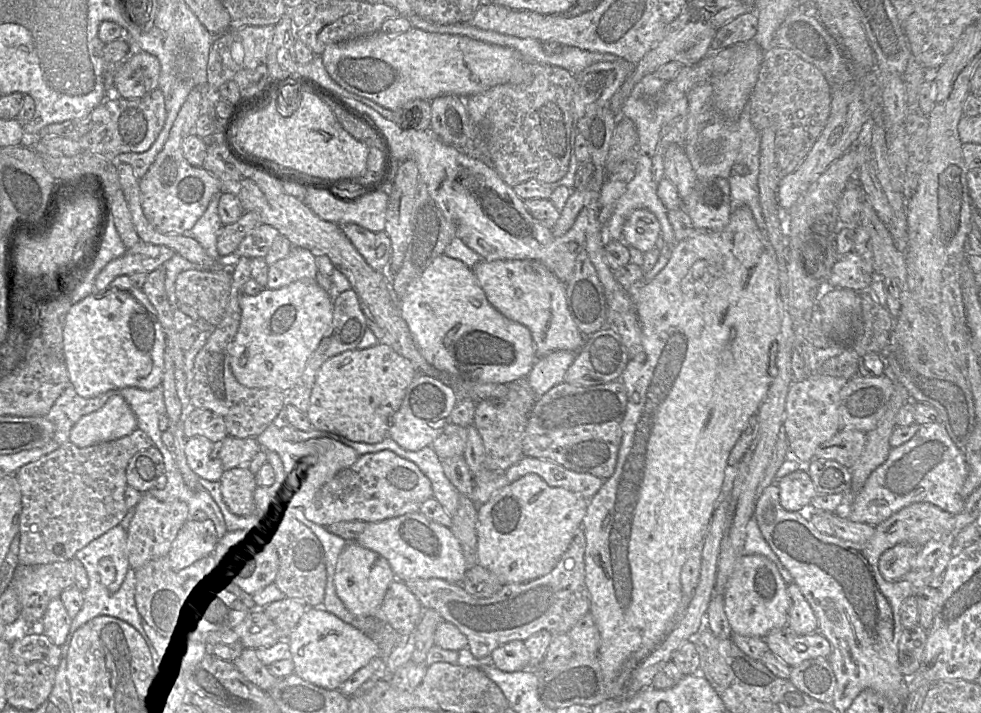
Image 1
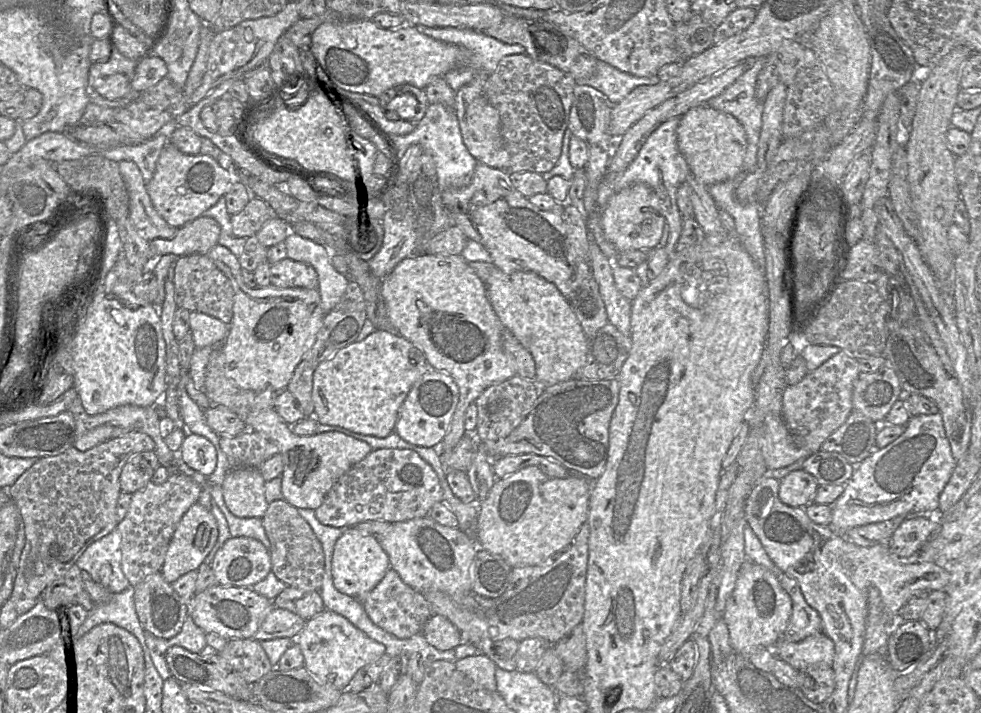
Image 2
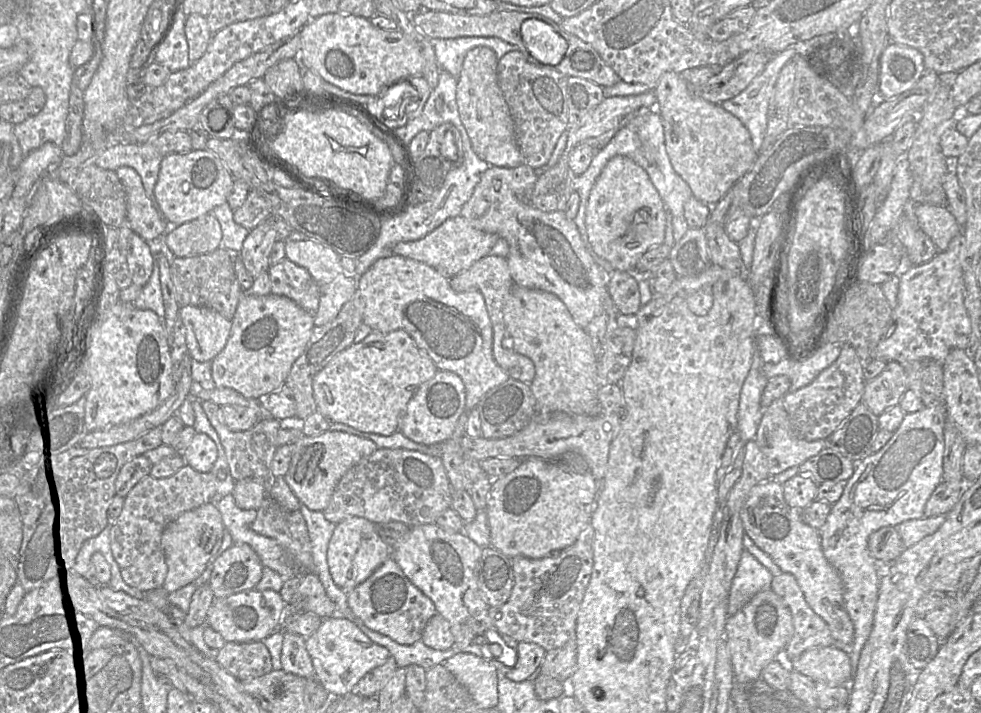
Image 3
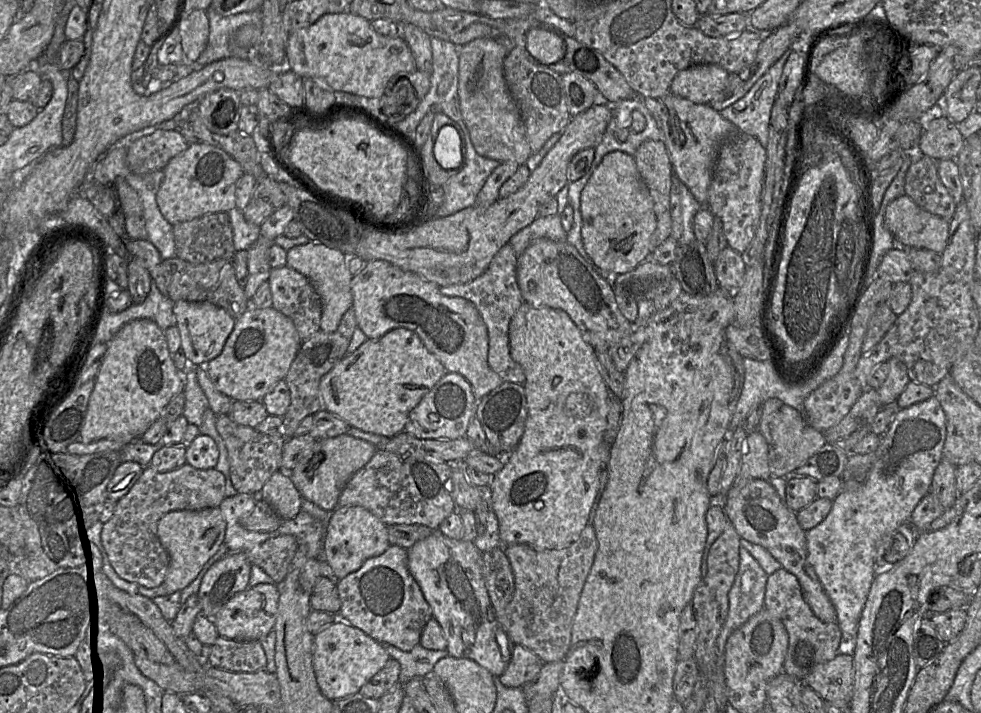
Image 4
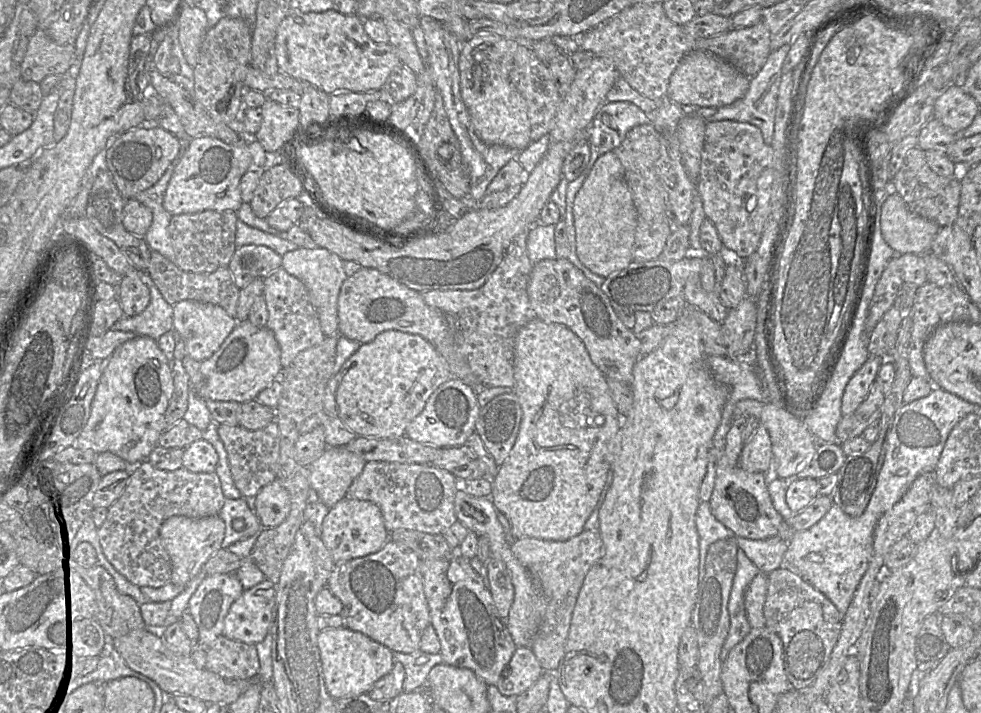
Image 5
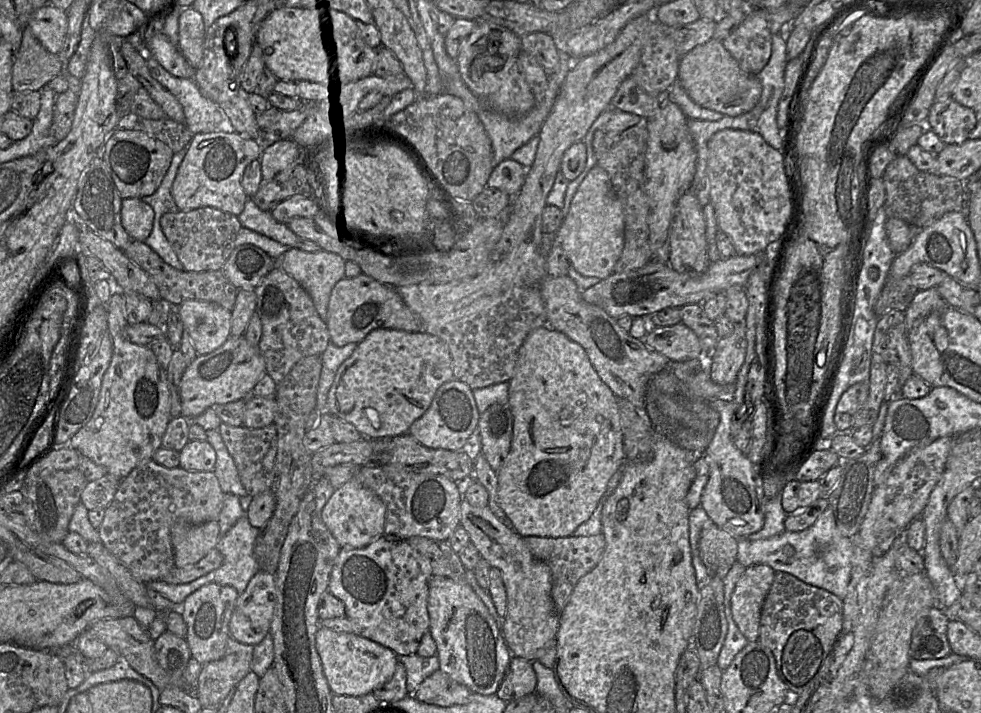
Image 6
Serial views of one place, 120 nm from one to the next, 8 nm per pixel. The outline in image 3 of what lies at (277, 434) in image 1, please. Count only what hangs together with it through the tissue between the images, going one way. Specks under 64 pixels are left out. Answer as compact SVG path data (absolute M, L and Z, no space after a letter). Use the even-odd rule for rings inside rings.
M193 381L191 383L189 395L198 398L200 401L212 401L218 406L239 406L245 409L255 411L257 418L260 420L264 418L272 418L267 414L267 411L262 407L259 399L246 398L239 392L231 388L205 389L201 384ZM326 431L318 436L302 436L293 443L293 456L284 479L301 504L311 511L324 511L340 479L377 449L377 445L370 439L342 431Z

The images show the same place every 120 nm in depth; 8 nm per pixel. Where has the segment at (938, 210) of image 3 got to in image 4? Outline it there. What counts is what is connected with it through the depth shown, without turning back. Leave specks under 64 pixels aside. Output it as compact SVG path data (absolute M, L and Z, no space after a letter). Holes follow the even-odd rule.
M906 194L888 204L884 222L904 248L928 249L942 256L947 246L950 222L922 209Z

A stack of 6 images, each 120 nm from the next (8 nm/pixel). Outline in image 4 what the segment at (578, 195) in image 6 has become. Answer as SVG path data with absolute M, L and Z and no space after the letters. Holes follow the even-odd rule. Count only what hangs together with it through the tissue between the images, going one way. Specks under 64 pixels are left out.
M612 151L603 157L581 192L580 210L583 245L599 268L614 275L625 274L648 259L654 250L652 235L657 227L654 202L638 172L633 156L623 151Z

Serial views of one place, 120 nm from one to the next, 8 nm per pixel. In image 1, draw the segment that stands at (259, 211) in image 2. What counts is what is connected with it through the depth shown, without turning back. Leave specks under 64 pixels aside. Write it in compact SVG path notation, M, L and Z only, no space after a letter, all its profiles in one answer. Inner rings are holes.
M249 211L244 212L235 223L224 225L219 230L216 243L220 257L234 254L243 238L258 224L261 224L258 214Z

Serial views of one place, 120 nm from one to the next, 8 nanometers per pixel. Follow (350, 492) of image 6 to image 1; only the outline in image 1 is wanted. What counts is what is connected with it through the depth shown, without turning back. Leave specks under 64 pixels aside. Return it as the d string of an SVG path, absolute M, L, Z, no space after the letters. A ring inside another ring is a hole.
M351 541L338 557L334 583L338 597L352 614L362 618L374 618L380 622L380 608L384 596L395 578L386 558L362 547L356 541Z

